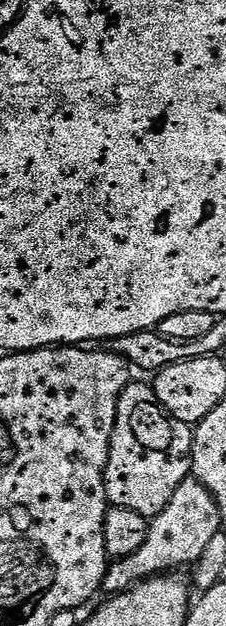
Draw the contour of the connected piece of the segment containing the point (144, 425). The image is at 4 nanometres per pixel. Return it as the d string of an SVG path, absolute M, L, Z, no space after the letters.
M131 383L120 395L106 464L106 500L113 507L128 507L136 515L153 519L168 507L176 487L191 476L194 431L166 412L158 402L153 384Z

